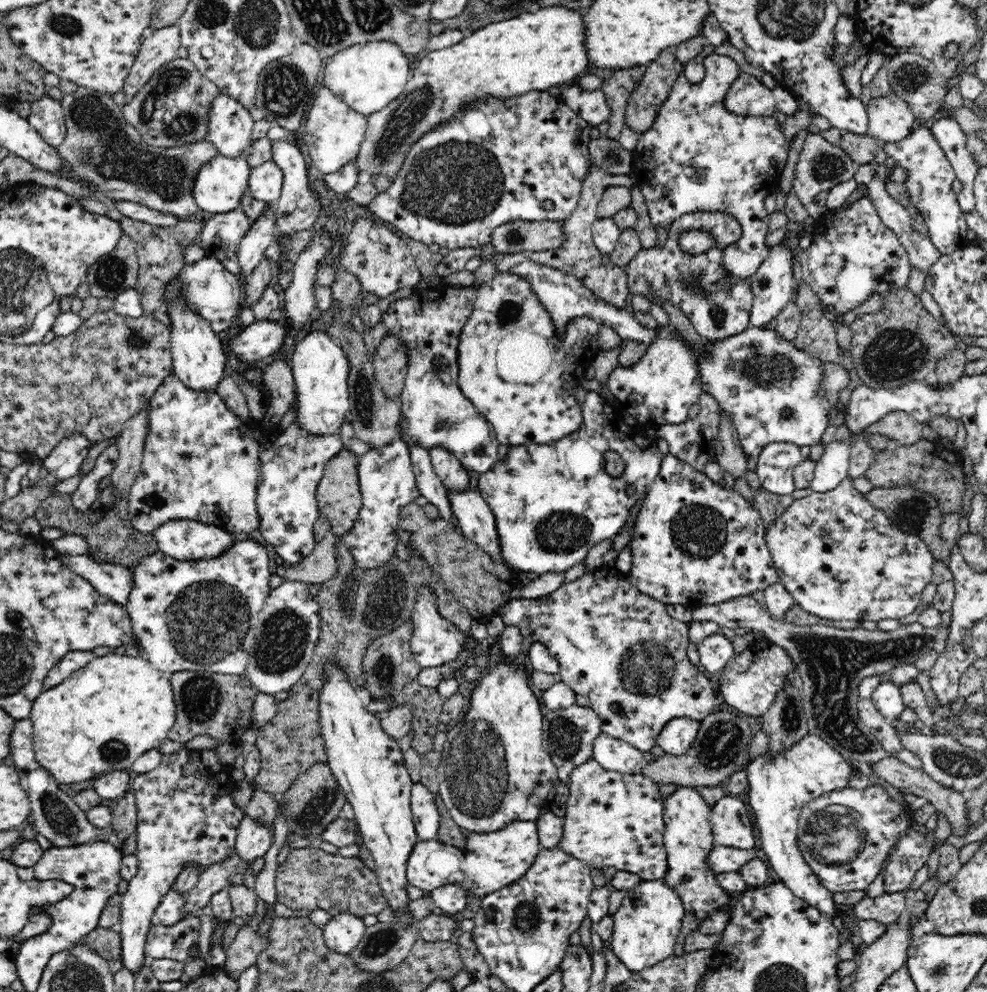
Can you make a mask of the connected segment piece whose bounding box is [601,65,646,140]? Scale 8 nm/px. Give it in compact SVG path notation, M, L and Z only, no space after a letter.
M645 65L632 68L625 68L613 72L612 77L602 82L602 89L611 111L611 116L607 121L610 123L606 137L611 140L618 139L626 122L626 108L631 92L641 81L645 72Z

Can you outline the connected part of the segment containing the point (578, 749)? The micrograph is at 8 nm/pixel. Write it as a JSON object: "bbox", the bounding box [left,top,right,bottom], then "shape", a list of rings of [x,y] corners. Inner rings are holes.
{"bbox":[543,704,602,784],"shape":[[[571,704],[568,708],[559,708],[556,710],[546,710],[543,720],[543,745],[552,762],[557,766],[558,783],[567,784],[569,774],[579,764],[584,764],[589,758],[593,757],[594,740],[602,733],[601,718],[596,714],[596,711],[590,707]]]}

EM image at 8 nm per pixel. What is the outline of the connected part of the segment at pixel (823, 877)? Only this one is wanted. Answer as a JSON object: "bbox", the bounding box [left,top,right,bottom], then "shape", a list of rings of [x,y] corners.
{"bbox":[797,784,913,892],"shape":[[[871,784],[864,790],[849,786],[842,790],[826,792],[802,807],[797,830],[799,851],[828,890],[832,892],[864,890],[876,880],[890,849],[896,845],[898,834],[910,828],[912,815],[913,811],[907,808],[906,804],[901,808],[880,785]]]}

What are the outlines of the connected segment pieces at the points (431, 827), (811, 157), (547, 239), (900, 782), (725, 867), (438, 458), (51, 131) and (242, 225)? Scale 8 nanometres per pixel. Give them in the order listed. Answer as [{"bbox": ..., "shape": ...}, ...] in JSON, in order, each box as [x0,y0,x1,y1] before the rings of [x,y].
[{"bbox":[411,782,440,841],"shape":[[[420,782],[411,786],[411,811],[420,841],[438,839],[440,814],[434,799],[435,795]]]},{"bbox":[792,133,859,220],"shape":[[[809,133],[804,140],[802,152],[800,152],[795,165],[796,172],[792,190],[806,208],[807,215],[813,217],[814,220],[818,220],[822,215],[829,212],[826,205],[819,206],[812,199],[814,196],[818,196],[820,192],[829,192],[836,184],[851,180],[859,170],[859,165],[852,161],[852,158],[844,152],[841,146],[830,144],[819,133]]]},{"bbox":[489,220,563,253],"shape":[[[517,220],[504,223],[491,234],[489,248],[497,253],[543,252],[562,246],[563,223],[558,220]]]},{"bbox":[869,756,970,836],"shape":[[[888,756],[869,765],[872,771],[876,772],[877,776],[884,778],[884,780],[888,781],[894,787],[904,791],[909,798],[926,800],[932,803],[938,813],[946,815],[948,822],[952,825],[952,832],[956,832],[960,836],[964,836],[968,831],[970,832],[969,824],[967,824],[967,806],[962,797],[962,791],[944,786],[934,780],[922,768],[916,769],[894,757]]]},{"bbox":[706,845,755,875],"shape":[[[713,845],[706,859],[708,869],[714,875],[740,871],[755,856],[754,849],[742,850],[724,845]]]},{"bbox":[429,446,470,492],"shape":[[[439,446],[430,448],[429,453],[435,473],[441,478],[447,490],[453,490],[454,492],[469,490],[470,476],[459,458]]]},{"bbox":[27,95,67,147],"shape":[[[44,95],[31,103],[31,106],[32,113],[27,120],[32,129],[38,131],[40,137],[50,146],[60,147],[67,136],[61,101]]]},{"bbox":[198,209,252,276],"shape":[[[237,209],[225,213],[214,213],[214,216],[202,225],[198,244],[205,249],[205,255],[214,256],[226,267],[227,271],[238,276],[239,264],[237,251],[240,242],[243,240],[242,238],[244,238],[244,235],[250,230],[250,226],[252,226],[252,221],[248,215],[243,210]]]}]

